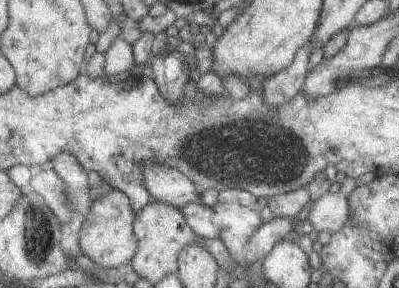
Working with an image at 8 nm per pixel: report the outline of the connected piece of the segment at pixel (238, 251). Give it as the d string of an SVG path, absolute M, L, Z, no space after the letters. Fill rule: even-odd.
M216 203L211 219L219 229L218 238L226 245L232 258L238 264L248 266L242 250L251 234L264 223L260 213L238 203Z

